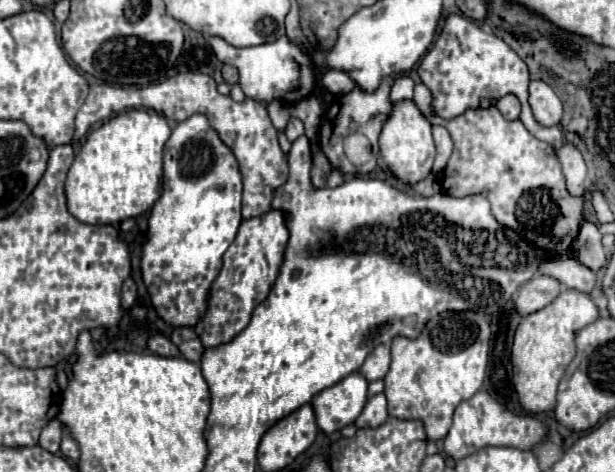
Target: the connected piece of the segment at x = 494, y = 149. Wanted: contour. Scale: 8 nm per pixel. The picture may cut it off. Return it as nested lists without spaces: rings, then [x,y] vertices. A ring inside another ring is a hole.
[[[496,106],[490,108],[470,108],[468,112],[460,114],[458,118],[450,120],[444,124],[452,136],[454,142],[454,152],[446,164],[444,176],[442,176],[442,190],[448,196],[470,196],[470,194],[484,194],[490,204],[492,204],[492,214],[496,220],[508,228],[514,228],[522,236],[526,236],[530,242],[534,242],[540,248],[546,248],[554,252],[554,258],[544,262],[540,272],[546,276],[556,278],[560,284],[566,288],[578,288],[582,292],[592,292],[594,288],[594,274],[586,268],[580,266],[574,260],[574,254],[568,252],[572,240],[578,234],[580,218],[582,218],[582,208],[584,200],[574,198],[568,194],[566,184],[564,184],[564,174],[560,170],[558,156],[552,146],[546,142],[538,140],[534,134],[526,130],[526,126],[520,120],[506,120]]]

